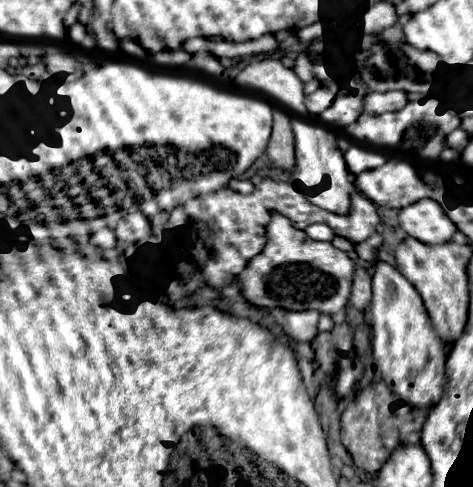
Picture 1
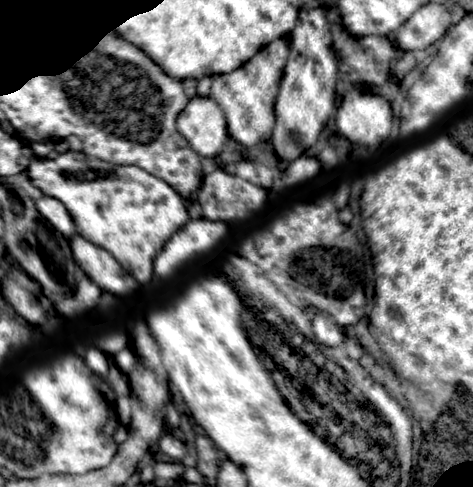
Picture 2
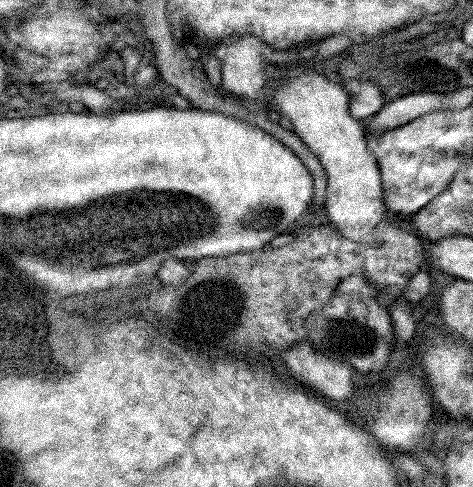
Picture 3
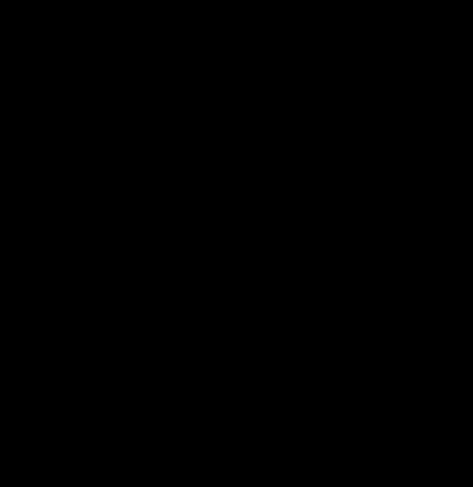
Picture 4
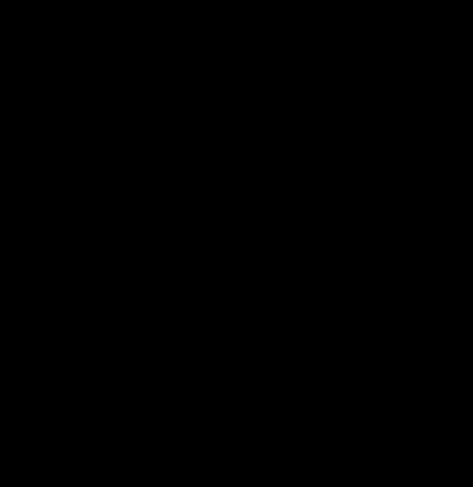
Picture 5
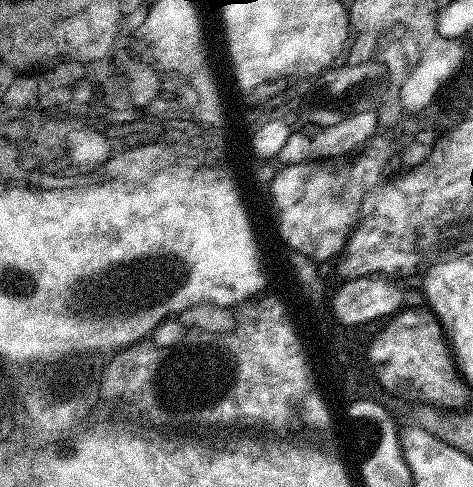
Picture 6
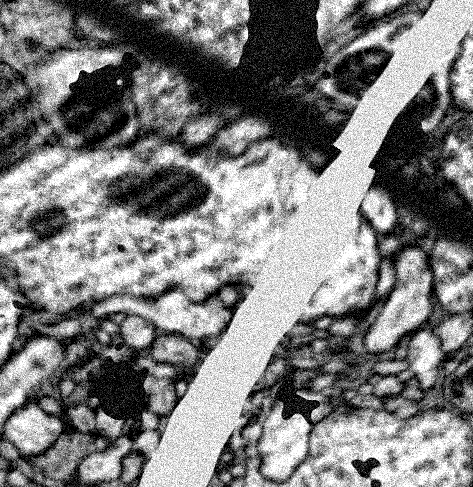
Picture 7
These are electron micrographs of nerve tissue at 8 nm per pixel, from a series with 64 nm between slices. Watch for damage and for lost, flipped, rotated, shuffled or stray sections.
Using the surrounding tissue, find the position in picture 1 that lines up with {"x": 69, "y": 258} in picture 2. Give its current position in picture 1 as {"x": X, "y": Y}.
{"x": 365, "y": 88}

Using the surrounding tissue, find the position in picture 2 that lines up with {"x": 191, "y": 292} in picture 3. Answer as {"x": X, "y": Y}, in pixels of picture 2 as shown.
{"x": 331, "y": 297}

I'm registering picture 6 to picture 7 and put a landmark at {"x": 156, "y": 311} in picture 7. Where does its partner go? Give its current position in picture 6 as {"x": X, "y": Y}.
{"x": 112, "y": 172}

